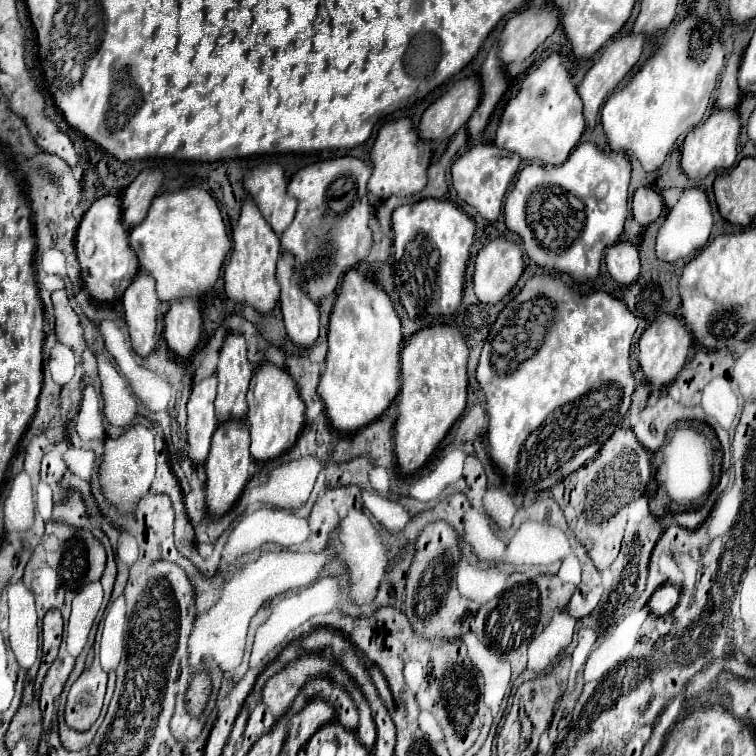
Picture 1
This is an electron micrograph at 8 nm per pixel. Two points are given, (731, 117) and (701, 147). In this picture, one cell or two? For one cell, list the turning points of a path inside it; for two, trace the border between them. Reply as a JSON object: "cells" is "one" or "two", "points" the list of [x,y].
{"cells":"one","points":[[718,132]]}

